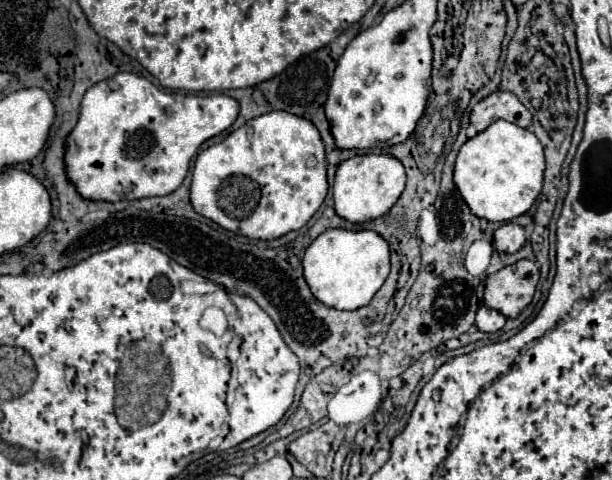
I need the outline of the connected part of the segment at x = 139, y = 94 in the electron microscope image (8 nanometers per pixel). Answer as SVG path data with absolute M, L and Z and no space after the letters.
M118 72L88 88L80 104L80 120L66 138L66 172L78 194L88 200L138 200L148 196L166 196L174 192L188 172L190 160L202 142L228 130L238 116L236 100L224 94L170 94L154 86L150 80Z

